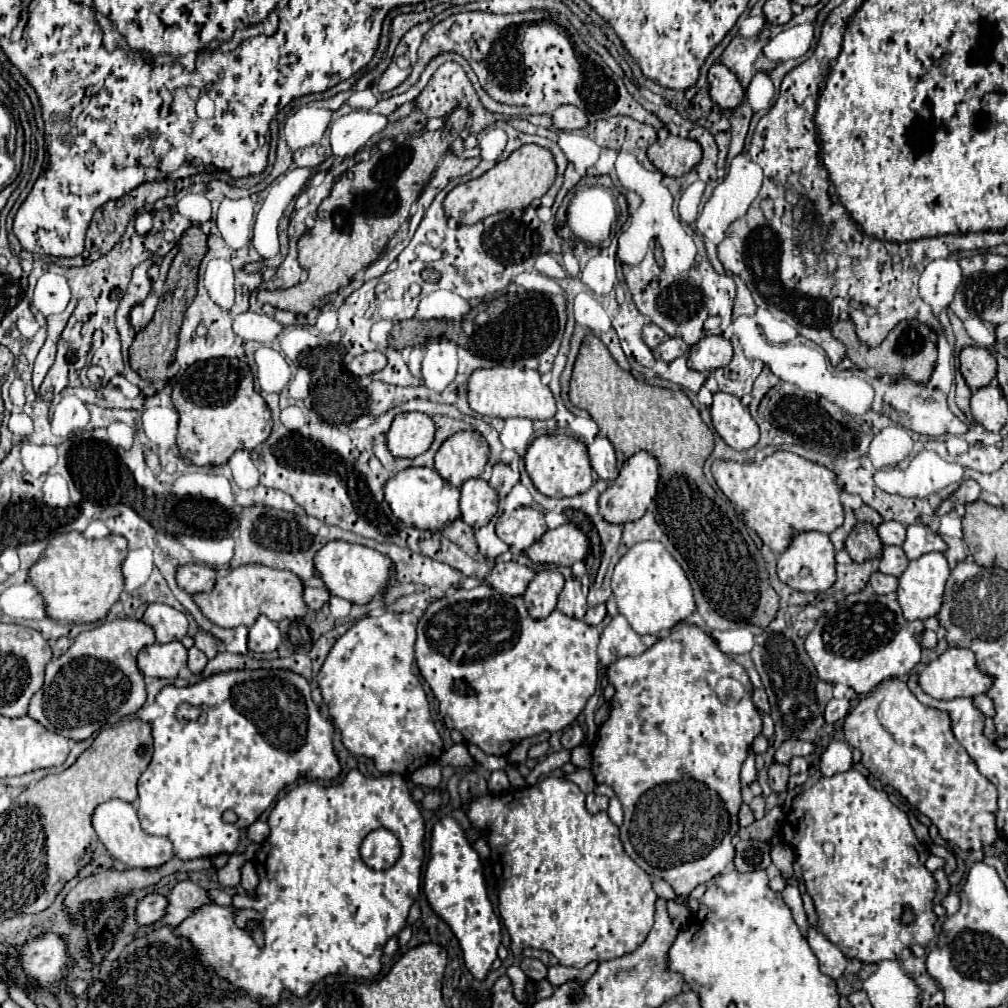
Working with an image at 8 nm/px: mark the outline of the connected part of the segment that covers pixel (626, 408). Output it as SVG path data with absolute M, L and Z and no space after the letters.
M588 334L582 342L580 354L576 358L572 380L570 380L570 402L576 408L586 410L600 432L614 444L618 464L624 464L632 454L644 450L656 456L660 464L660 488L656 498L656 522L664 530L664 534L674 542L676 550L688 562L690 572L694 574L690 580L694 592L700 590L708 604L724 618L732 622L748 622L758 628L766 628L776 612L778 612L778 594L768 582L768 572L764 568L764 558L756 544L752 542L744 520L730 510L730 502L716 498L716 490L706 482L702 466L706 458L714 450L714 438L710 428L704 424L700 412L694 408L690 398L684 392L674 392L666 388L650 386L642 380L636 380L630 372L624 372L616 360L610 356L608 348L600 342L598 336Z

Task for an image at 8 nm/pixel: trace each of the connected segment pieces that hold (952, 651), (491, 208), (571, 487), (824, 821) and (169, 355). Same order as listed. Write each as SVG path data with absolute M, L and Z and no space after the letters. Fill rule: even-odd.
M948 648L944 654L940 654L936 660L932 660L922 672L920 672L920 686L926 694L938 698L938 700L952 700L958 696L978 696L986 694L992 686L992 676L984 674L978 664L976 656L968 648Z
M526 144L514 150L506 160L496 162L496 166L492 166L480 178L470 180L466 184L458 184L452 192L448 192L448 196L444 198L444 212L458 224L476 224L486 216L498 212L526 208L532 204L532 200L542 198L548 192L550 184L554 184L554 176L556 176L556 162L550 150L538 144Z
M544 434L538 436L526 450L524 454L524 464L530 480L534 486L544 494L544 496L576 496L586 492L592 486L592 466L588 460L586 444L572 436L554 436L554 434Z
M854 768L830 778L822 776L812 788L800 794L792 802L792 812L784 820L782 838L798 852L806 890L816 904L816 930L824 934L832 944L836 944L846 958L856 958L866 964L896 960L904 948L912 948L914 944L926 948L934 938L936 914L932 912L932 898L936 894L936 878L924 866L930 852L916 838L906 812L896 808L888 800L886 792L874 790L868 780ZM906 908L914 910L914 928L906 928L902 924L902 914Z
M192 226L182 234L178 246L180 246L180 250L178 250L178 254L174 258L174 264L170 266L168 278L164 282L164 294L162 294L162 300L160 300L160 304L154 312L154 320L140 334L136 334L136 338L130 346L130 366L132 366L132 370L138 372L144 380L150 380L150 382L164 380L166 370L168 370L170 362L174 360L174 352L176 352L176 346L178 346L178 332L180 332L180 326L182 326L184 312L196 296L198 266L200 266L200 260L206 254L206 234L198 226Z

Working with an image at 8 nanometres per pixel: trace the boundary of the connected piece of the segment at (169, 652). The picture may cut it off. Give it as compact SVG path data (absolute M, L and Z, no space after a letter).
M174 640L168 644L152 644L140 650L138 668L146 678L176 678L186 666L188 650L182 642Z

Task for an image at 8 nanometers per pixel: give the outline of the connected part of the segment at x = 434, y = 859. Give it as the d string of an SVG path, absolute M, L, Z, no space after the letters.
M440 818L432 826L430 860L424 872L424 894L432 910L450 926L458 938L466 968L474 974L476 980L482 980L498 956L496 950L500 946L500 920L488 900L478 854L454 818Z

